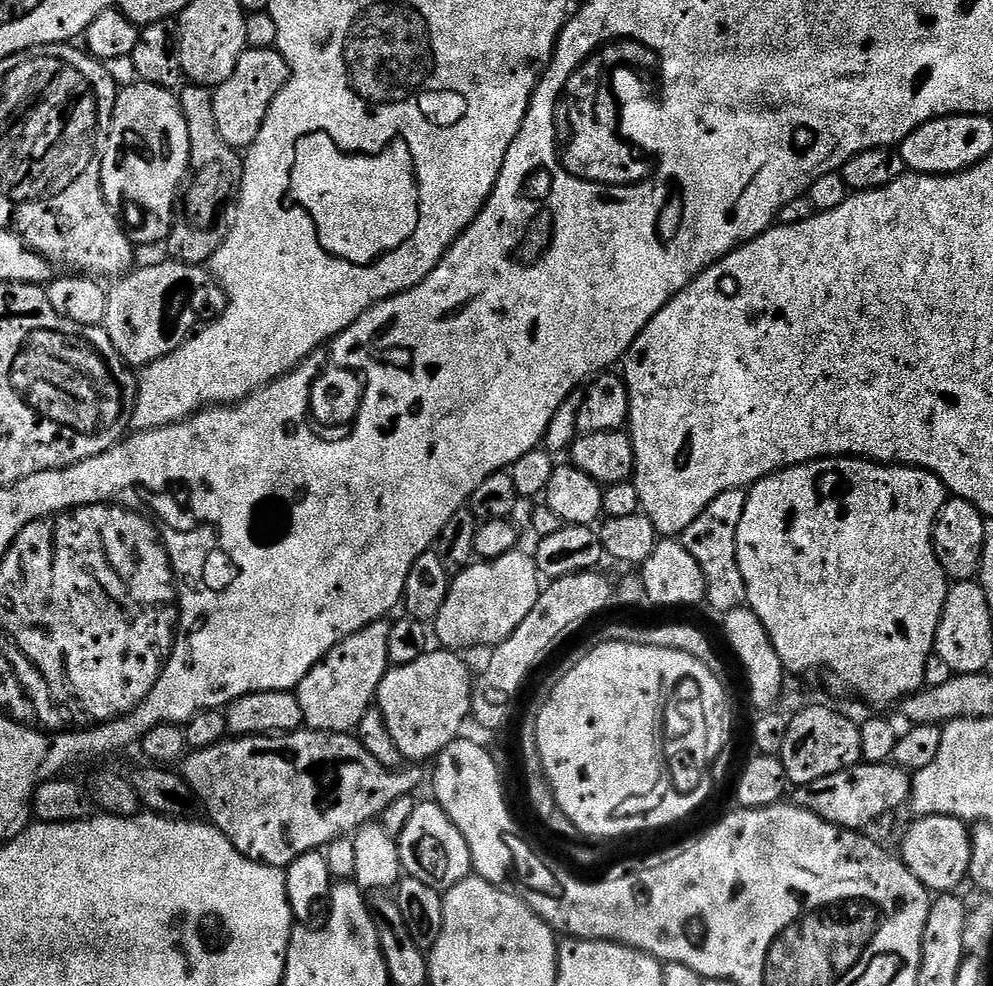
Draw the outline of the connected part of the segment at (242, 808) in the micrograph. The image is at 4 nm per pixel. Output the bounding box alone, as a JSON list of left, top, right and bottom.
[182,730,426,869]

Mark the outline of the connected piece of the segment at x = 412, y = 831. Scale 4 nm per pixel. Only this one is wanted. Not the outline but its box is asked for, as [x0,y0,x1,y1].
[398,802,473,890]

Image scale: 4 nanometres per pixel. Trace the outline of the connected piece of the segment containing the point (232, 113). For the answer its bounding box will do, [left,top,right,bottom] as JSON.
[213,48,288,150]

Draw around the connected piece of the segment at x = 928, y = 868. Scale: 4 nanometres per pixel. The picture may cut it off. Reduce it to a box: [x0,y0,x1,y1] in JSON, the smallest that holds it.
[898,816,971,894]

